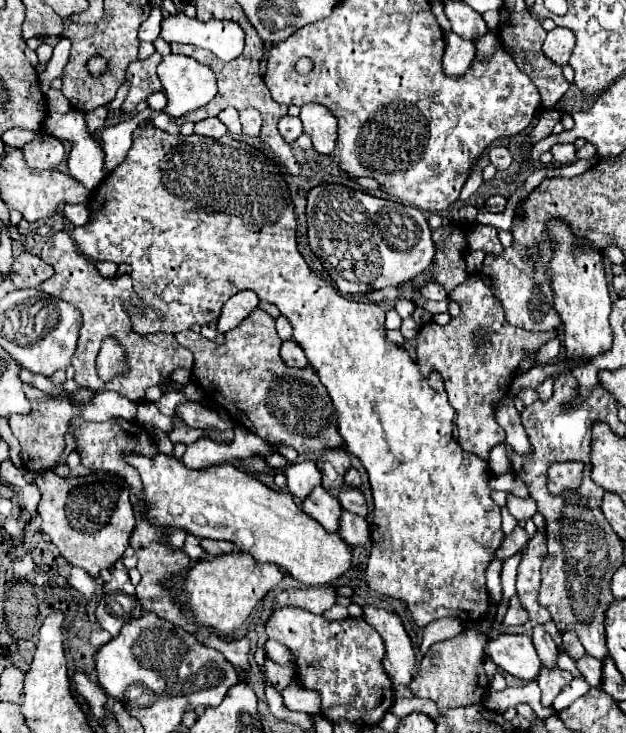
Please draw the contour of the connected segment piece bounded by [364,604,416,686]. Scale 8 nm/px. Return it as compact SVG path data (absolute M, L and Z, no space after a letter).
M366 606L364 608L364 620L376 628L376 632L382 636L384 646L386 646L386 656L384 656L384 670L390 676L392 684L404 684L408 686L412 676L414 676L414 666L416 666L416 654L412 640L402 624L402 620L384 608L376 606Z

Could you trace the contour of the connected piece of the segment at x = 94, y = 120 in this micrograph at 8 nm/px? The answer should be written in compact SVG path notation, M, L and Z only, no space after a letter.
M100 106L100 108L96 108L96 110L90 110L90 112L86 112L86 120L88 120L88 128L92 130L92 132L96 132L96 130L102 130L104 128L104 124L106 124L106 118L108 118L108 106Z

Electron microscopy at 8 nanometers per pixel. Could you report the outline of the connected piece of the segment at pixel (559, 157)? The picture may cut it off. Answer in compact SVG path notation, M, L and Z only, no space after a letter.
M556 144L550 152L554 154L554 160L560 164L576 162L576 146L574 144Z

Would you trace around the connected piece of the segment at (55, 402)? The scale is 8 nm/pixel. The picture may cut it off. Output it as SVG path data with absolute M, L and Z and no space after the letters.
M30 388L28 394L32 410L26 416L12 416L8 418L14 436L20 440L22 446L22 462L24 468L30 472L42 472L56 466L56 462L62 458L66 450L64 434L68 430L68 420L72 418L72 406L64 396L50 396L36 388Z

